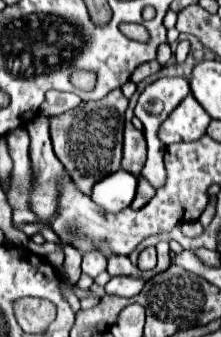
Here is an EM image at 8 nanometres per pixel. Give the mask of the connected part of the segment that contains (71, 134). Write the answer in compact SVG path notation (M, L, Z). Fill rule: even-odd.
M112 90L98 102L82 102L78 108L68 110L60 116L50 118L50 136L58 160L64 164L76 188L90 196L92 186L120 170L122 160L122 130L124 130L124 110L128 108L128 98L122 90Z

